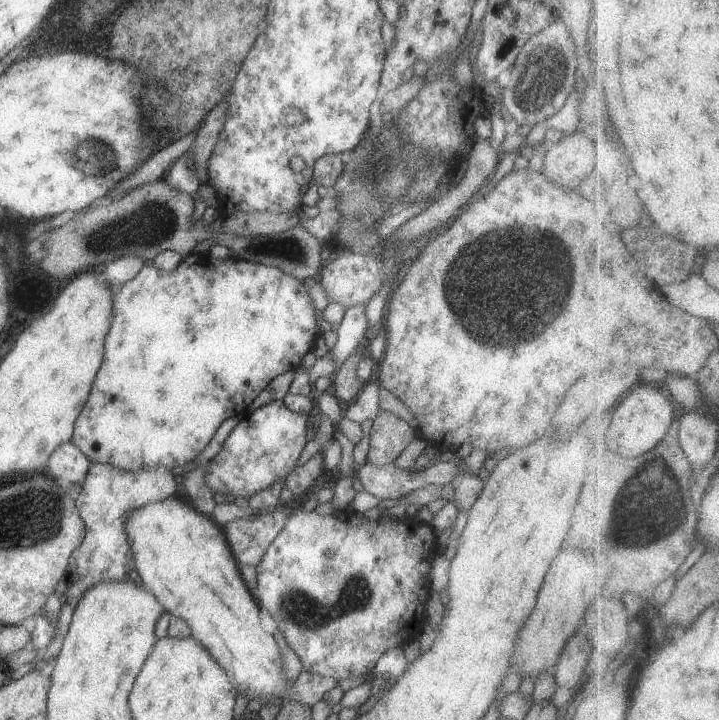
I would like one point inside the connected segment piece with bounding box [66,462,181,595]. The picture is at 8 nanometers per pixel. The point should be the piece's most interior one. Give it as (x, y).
(109, 494)

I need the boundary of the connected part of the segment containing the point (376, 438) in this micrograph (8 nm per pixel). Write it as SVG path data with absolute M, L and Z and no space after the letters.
M379 410L370 432L368 463L374 466L394 463L398 455L418 436L404 419L387 410Z

